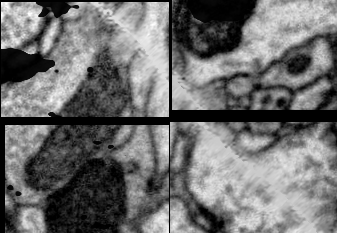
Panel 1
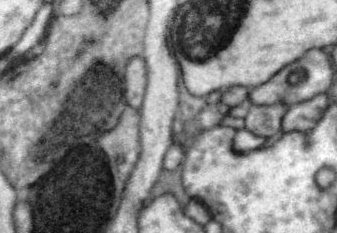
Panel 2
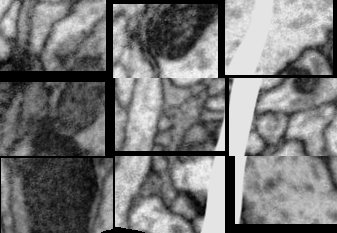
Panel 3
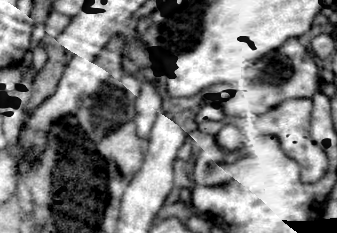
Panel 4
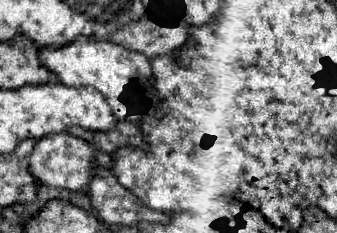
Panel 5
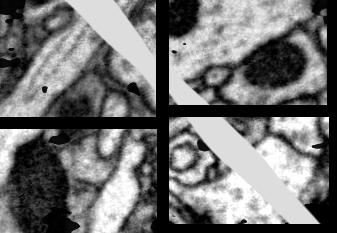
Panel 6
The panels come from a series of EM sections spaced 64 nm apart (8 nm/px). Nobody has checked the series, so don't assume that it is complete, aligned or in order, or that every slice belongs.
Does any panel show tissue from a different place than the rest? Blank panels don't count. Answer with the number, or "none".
5

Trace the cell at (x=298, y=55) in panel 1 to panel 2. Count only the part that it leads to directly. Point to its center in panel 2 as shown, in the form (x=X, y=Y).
(x=314, y=74)

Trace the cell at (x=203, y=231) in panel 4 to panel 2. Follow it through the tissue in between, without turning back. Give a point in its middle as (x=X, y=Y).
(x=197, y=211)

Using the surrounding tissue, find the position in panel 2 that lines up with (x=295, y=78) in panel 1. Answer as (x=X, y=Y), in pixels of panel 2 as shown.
(x=295, y=88)

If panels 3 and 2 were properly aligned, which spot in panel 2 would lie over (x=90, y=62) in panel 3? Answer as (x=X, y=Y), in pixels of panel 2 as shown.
(x=106, y=73)

